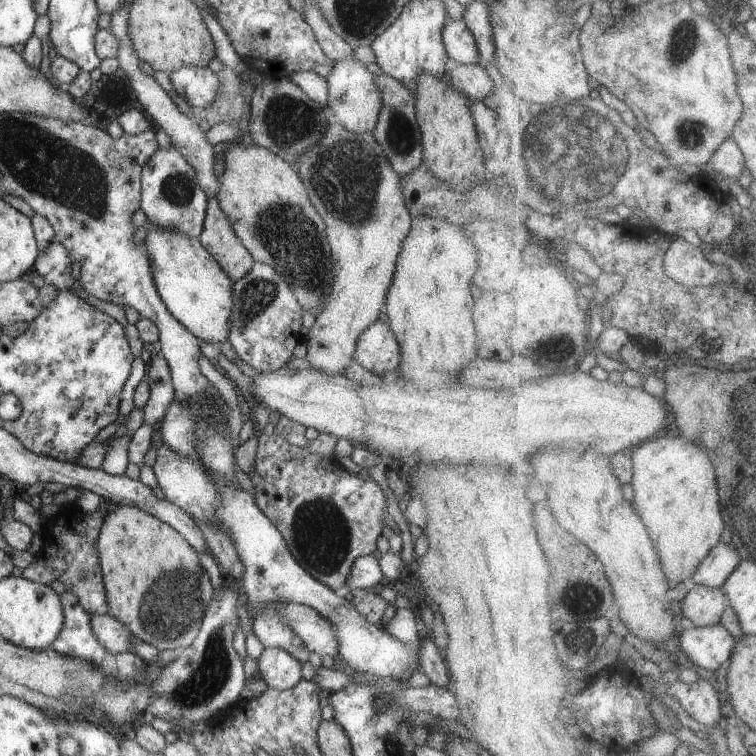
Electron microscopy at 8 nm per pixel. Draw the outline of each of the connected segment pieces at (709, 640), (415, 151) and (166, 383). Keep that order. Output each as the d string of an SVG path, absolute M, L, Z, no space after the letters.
M723 623L710 627L684 624L683 629L679 644L701 672L706 669L717 672L728 660L733 660L739 641Z
M376 76L374 82L381 95L382 109L372 134L374 139L378 140L378 145L382 146L386 160L390 162L394 172L402 178L418 169L423 160L421 131L415 118L413 92L410 92L402 82L398 82L392 76Z
M159 346L151 355L147 356L148 385L150 386L150 399L143 408L144 423L154 426L166 414L166 410L175 400L175 392L164 356L160 353Z

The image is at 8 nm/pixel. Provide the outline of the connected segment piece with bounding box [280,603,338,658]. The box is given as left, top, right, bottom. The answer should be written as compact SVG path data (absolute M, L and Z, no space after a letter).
M297 603L284 604L282 620L288 624L304 642L308 651L315 652L321 658L328 655L338 656L338 640L330 622L316 613L314 608Z

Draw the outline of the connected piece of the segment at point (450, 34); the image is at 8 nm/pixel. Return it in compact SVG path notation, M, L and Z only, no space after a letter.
M462 19L446 20L446 26L442 30L442 43L452 63L480 65L480 52L476 40Z

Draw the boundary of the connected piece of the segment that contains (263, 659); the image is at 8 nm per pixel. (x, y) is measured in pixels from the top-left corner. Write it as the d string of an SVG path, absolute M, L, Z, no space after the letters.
M266 648L257 662L262 680L269 688L284 691L303 680L303 663L296 660L294 654L290 654L288 650Z

